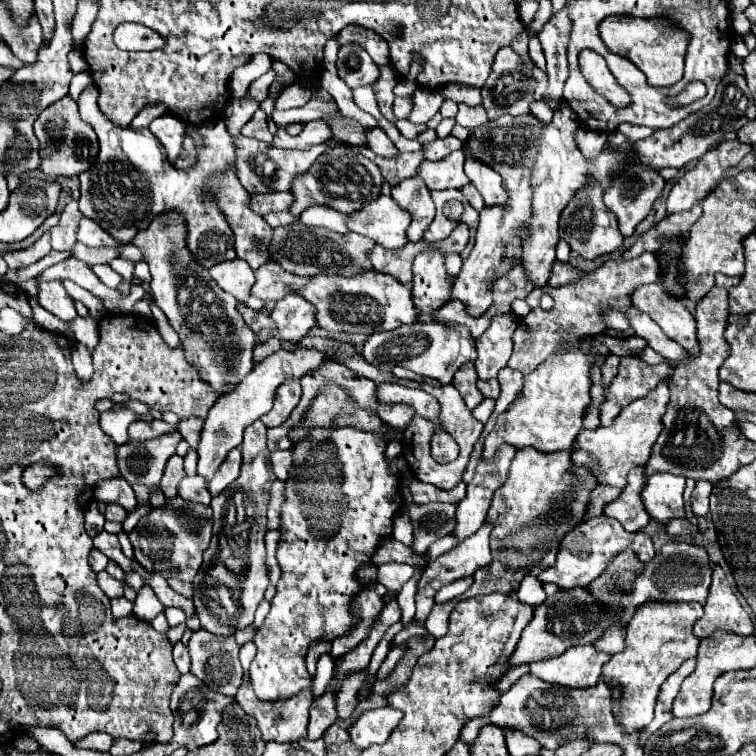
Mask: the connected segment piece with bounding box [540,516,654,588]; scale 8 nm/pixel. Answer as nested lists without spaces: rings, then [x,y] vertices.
[[[608,516],[590,518],[564,536],[562,546],[558,550],[556,566],[542,572],[540,580],[542,582],[554,582],[560,588],[574,588],[574,586],[586,588],[606,570],[610,560],[626,548],[632,548],[636,552],[636,556],[640,558],[640,562],[650,562],[654,558],[654,544],[652,544],[652,538],[648,534],[644,534],[644,532],[630,534],[624,530],[624,526],[620,526],[620,522],[616,522]]]

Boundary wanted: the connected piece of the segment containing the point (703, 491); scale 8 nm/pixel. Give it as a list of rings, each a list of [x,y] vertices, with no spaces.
[[[696,482],[696,488],[692,492],[692,510],[696,516],[706,516],[708,514],[708,498],[712,492],[710,482]]]

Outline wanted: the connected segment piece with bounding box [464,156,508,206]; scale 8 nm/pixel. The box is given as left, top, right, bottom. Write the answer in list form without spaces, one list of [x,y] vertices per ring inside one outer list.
[[[466,158],[466,166],[464,166],[470,182],[476,186],[476,190],[482,194],[484,204],[486,206],[504,206],[508,200],[508,192],[502,186],[502,176],[498,172],[494,172],[490,166],[474,160],[474,158]]]

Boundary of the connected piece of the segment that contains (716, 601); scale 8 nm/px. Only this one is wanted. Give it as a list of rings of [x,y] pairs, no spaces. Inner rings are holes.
[[[722,568],[714,570],[714,580],[704,606],[704,616],[694,624],[696,638],[710,638],[716,630],[732,632],[738,636],[750,636],[754,632],[750,616],[738,604],[732,588],[726,582]]]

